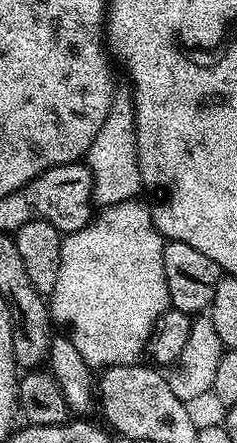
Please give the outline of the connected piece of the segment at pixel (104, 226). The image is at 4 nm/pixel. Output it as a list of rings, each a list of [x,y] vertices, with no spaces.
[[[141,200],[117,202],[106,206],[101,210],[102,214],[90,217],[86,225],[76,230],[73,234],[66,234],[61,240],[61,255],[59,256],[59,276],[55,276],[55,288],[52,294],[48,295],[49,313],[58,327],[61,326],[64,333],[75,344],[75,352],[83,356],[83,360],[90,368],[108,368],[111,366],[136,366],[146,357],[149,341],[153,336],[153,329],[161,319],[162,314],[170,309],[167,276],[164,274],[164,248],[166,239],[161,237],[153,226],[153,215],[148,205],[144,206]]]

